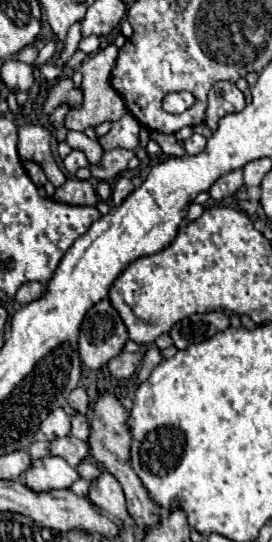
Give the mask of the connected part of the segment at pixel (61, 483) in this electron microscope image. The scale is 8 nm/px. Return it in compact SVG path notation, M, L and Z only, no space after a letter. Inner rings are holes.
M48 455L44 459L32 461L28 471L24 473L26 487L40 493L54 489L70 489L70 485L78 477L80 477L78 471L56 455Z

